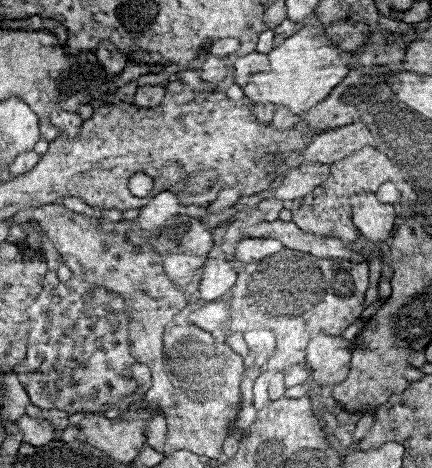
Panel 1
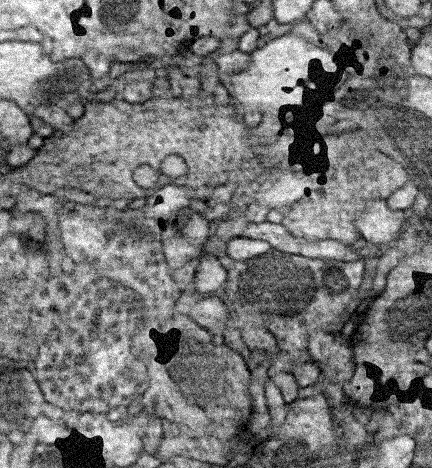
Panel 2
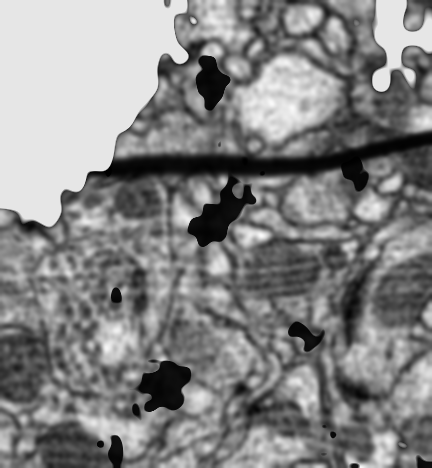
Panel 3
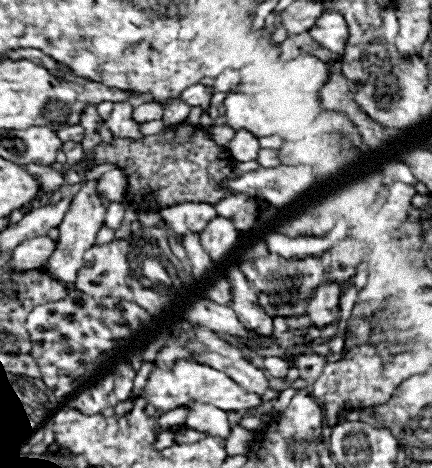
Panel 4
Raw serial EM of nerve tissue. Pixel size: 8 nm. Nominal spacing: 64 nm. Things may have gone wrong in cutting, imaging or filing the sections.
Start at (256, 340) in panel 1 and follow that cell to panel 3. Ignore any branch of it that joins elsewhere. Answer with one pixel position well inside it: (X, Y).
(256, 307)

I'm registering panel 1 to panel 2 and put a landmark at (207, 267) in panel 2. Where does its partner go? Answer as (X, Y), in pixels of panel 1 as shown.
(215, 272)

